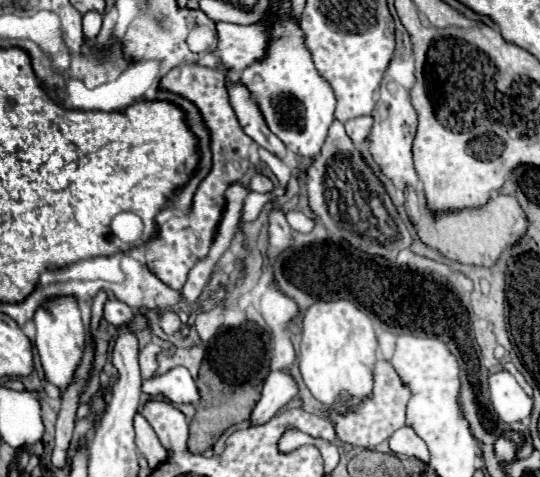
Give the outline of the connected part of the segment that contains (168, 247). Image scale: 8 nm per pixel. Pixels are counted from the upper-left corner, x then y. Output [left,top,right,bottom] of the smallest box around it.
[146,64,252,290]

